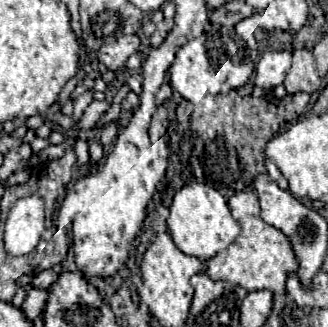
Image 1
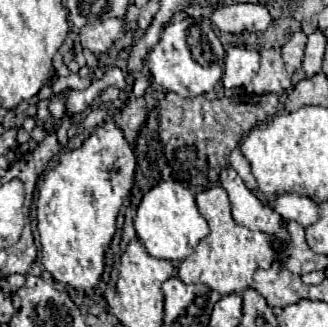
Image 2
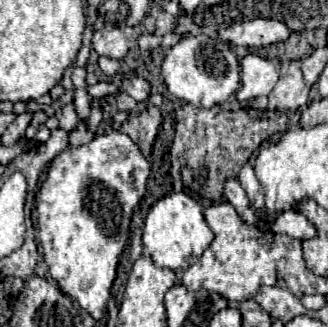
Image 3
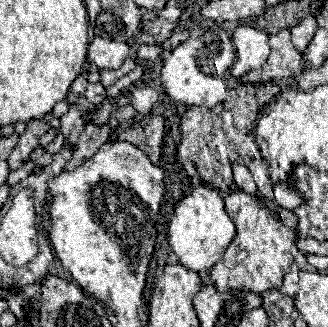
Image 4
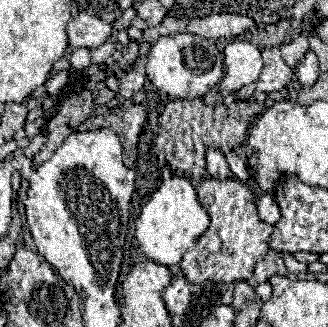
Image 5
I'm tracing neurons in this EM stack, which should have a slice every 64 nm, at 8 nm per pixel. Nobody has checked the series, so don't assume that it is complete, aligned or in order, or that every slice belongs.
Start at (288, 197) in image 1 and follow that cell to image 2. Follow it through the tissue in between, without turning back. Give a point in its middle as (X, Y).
(246, 209)

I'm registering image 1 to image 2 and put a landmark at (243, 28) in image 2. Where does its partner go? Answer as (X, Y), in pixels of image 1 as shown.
(276, 26)

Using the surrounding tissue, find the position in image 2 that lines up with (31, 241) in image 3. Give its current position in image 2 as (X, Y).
(27, 237)

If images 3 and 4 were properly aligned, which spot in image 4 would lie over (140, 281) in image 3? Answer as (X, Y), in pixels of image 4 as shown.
(166, 280)

